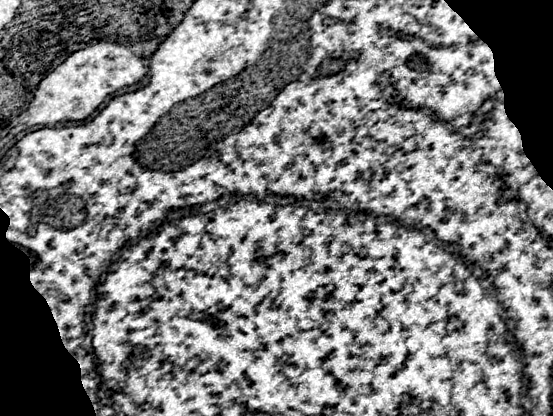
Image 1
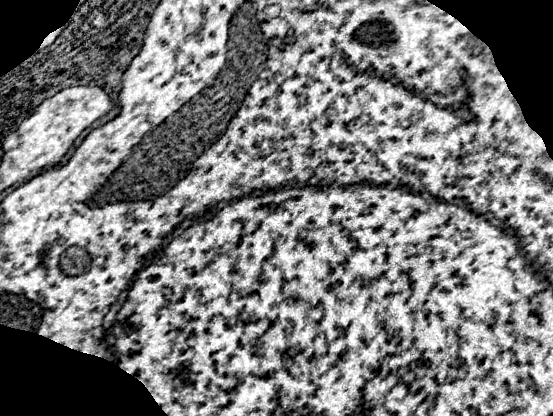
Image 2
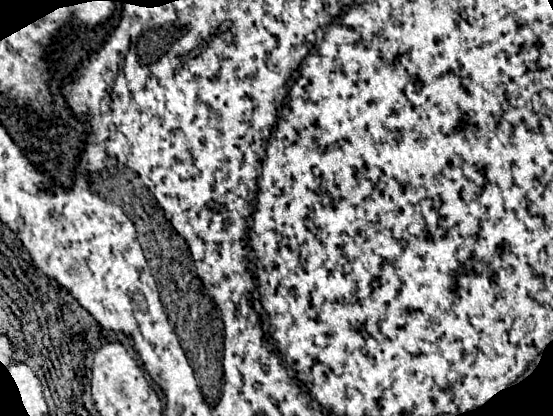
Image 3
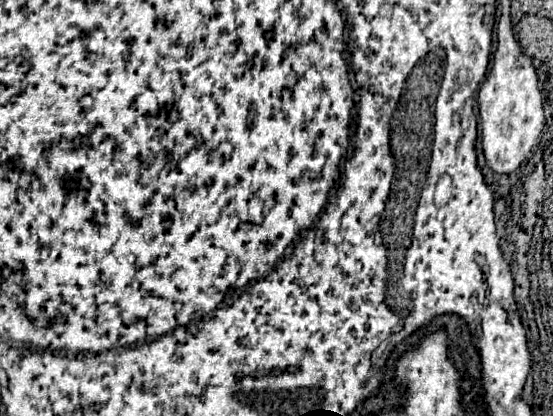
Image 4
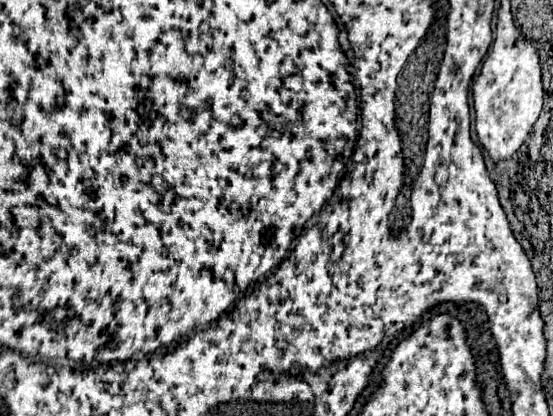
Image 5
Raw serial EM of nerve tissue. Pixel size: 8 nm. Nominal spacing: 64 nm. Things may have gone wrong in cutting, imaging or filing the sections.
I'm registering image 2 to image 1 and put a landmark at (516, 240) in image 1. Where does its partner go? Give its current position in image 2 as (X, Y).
(517, 188)

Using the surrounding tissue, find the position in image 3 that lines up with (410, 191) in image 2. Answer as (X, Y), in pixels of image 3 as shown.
(304, 74)

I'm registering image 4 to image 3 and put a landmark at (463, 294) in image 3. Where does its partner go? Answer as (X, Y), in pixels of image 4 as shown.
(163, 47)

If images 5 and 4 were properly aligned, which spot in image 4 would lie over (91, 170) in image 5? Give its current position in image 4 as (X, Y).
(84, 160)

